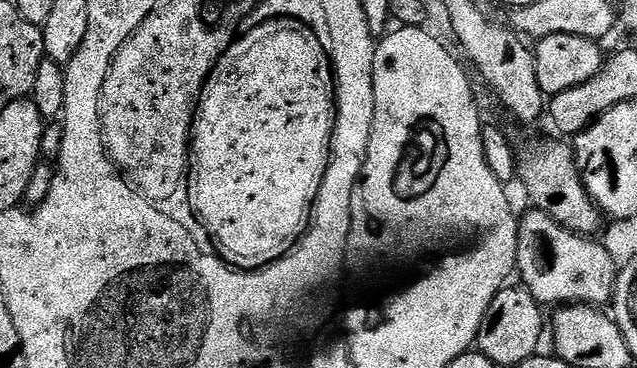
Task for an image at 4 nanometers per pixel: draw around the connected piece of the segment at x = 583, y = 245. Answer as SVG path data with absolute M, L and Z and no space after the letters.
M528 209L525 215L521 214L519 221L520 240L518 241L516 271L518 279L520 275L519 282L527 287L538 302L542 305L548 305L548 303L556 303L555 305L586 303L594 308L611 304L612 294L616 288L618 268L599 238L574 233L570 229L558 225L558 221L554 221L546 213L535 209Z

